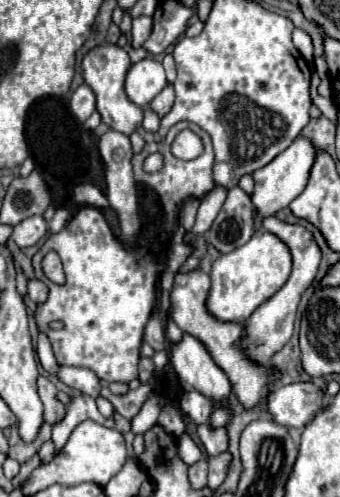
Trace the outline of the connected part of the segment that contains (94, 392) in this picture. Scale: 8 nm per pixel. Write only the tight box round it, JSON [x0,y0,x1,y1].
[58,367,100,399]

